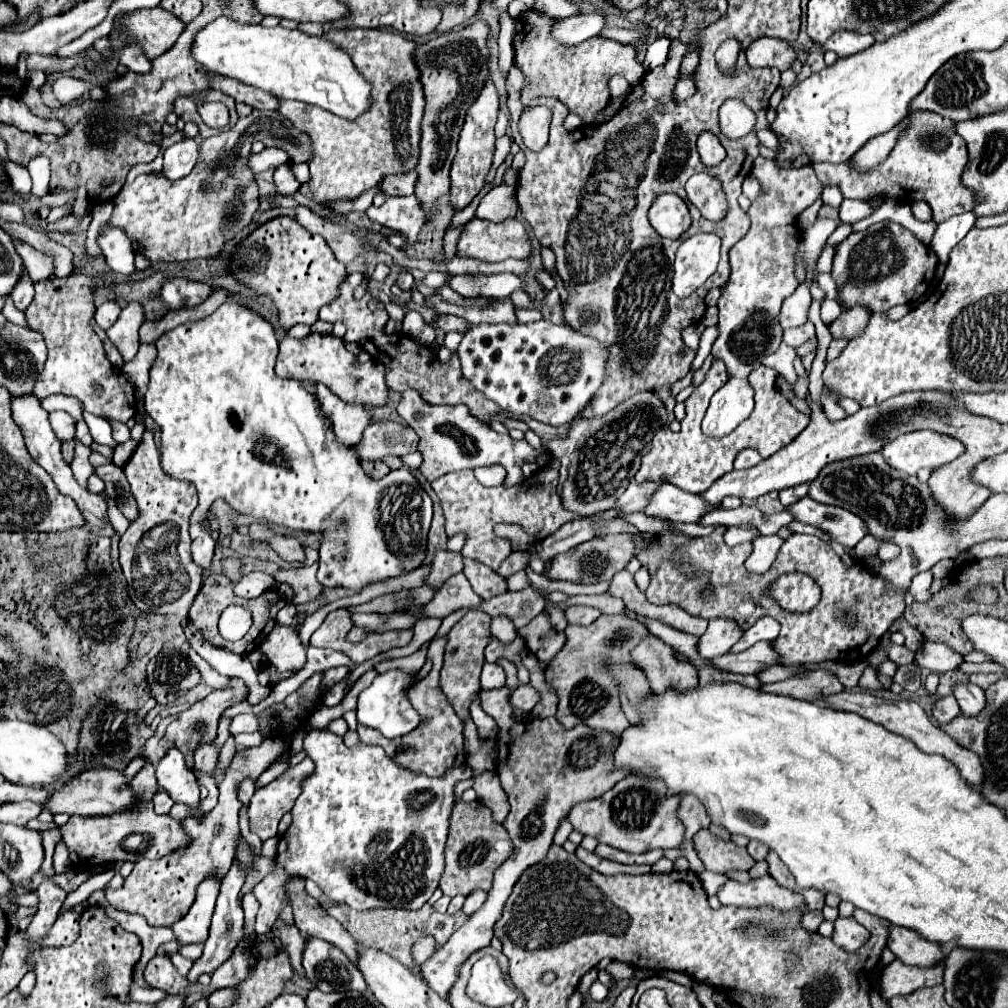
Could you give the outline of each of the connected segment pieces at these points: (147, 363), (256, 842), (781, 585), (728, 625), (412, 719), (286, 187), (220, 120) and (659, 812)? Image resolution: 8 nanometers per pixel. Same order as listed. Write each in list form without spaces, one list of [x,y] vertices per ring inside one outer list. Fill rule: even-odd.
[[[143,343],[143,345],[139,347],[137,357],[135,357],[133,361],[125,363],[123,369],[121,369],[121,371],[125,373],[125,377],[129,379],[129,383],[133,385],[135,395],[137,395],[139,401],[143,399],[143,393],[145,393],[145,389],[147,389],[149,369],[151,369],[155,357],[157,357],[157,349],[155,349],[155,345],[147,345],[147,343]]]
[[[243,807],[241,813],[239,813],[239,825],[241,825],[241,835],[252,847],[255,857],[259,858],[261,856],[263,842],[256,834],[250,831],[249,819],[247,819],[247,811],[245,811],[245,807]]]
[[[783,573],[771,581],[767,593],[789,613],[807,613],[819,603],[819,587],[805,573]]]
[[[725,617],[711,619],[707,631],[699,637],[699,655],[705,659],[721,657],[731,649],[733,643],[737,643],[737,639],[741,639],[741,633],[743,631],[737,621],[729,621]]]
[[[401,669],[377,675],[377,679],[373,681],[373,685],[367,687],[365,691],[361,691],[361,695],[357,699],[357,721],[361,725],[365,725],[365,727],[377,729],[383,737],[389,737],[389,739],[401,737],[401,735],[407,735],[409,731],[413,731],[419,725],[421,717],[411,707],[407,695],[403,693],[413,681],[415,681],[415,677],[407,675]]]
[[[289,163],[279,165],[279,167],[275,169],[273,181],[275,181],[275,187],[277,187],[277,193],[279,193],[279,195],[293,195],[293,193],[299,189],[299,185],[301,185],[301,183],[293,177]]]
[[[199,103],[199,114],[209,127],[225,127],[227,121],[227,107],[223,103]]]
[[[627,775],[607,793],[597,799],[575,805],[569,813],[569,821],[575,831],[595,837],[599,843],[617,847],[627,853],[647,853],[651,849],[673,849],[683,841],[683,825],[675,817],[679,807],[677,797],[665,795],[665,783],[655,779],[643,779]]]

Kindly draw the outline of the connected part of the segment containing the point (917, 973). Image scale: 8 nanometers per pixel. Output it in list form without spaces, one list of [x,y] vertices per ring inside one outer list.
[[[903,961],[889,963],[881,973],[881,997],[889,1001],[897,995],[909,995],[921,987],[933,987],[943,983],[943,961],[931,969],[909,967]]]

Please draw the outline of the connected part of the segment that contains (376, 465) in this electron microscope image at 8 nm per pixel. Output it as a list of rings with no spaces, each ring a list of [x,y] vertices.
[[[363,461],[361,467],[365,469],[365,473],[371,477],[371,479],[383,479],[387,473],[389,473],[389,467],[383,463],[383,461]]]

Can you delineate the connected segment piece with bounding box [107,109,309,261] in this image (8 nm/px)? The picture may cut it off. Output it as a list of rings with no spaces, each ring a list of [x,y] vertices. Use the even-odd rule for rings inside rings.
[[[253,111],[249,117],[239,119],[233,129],[221,131],[215,137],[203,139],[201,145],[201,161],[193,167],[187,177],[177,181],[169,181],[161,171],[139,175],[131,185],[125,185],[121,193],[113,199],[113,215],[107,225],[117,225],[125,229],[127,237],[133,243],[135,253],[143,253],[149,261],[187,261],[197,257],[213,257],[225,241],[235,237],[243,227],[253,221],[253,213],[259,207],[259,191],[253,179],[253,173],[247,169],[247,157],[251,153],[251,143],[261,137],[261,131],[267,131],[267,145],[285,149],[295,163],[305,163],[309,157],[309,137],[297,131],[285,117],[277,111]]]

